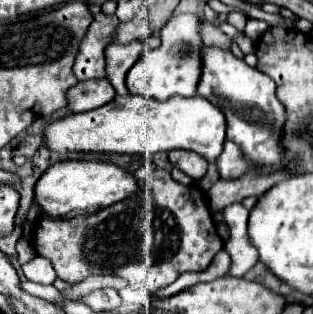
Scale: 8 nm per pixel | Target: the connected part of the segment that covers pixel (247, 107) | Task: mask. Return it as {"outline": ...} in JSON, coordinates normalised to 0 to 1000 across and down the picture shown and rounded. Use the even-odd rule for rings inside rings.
{"outline":[[[649,146],[629,299],[661,312],[719,363],[725,439],[770,465],[776,497],[796,516],[827,529],[879,529],[898,510],[904,471],[891,459],[891,439],[911,389],[911,344],[885,318],[879,261],[859,242],[847,242],[821,217],[789,210],[732,159],[693,146]]]}

